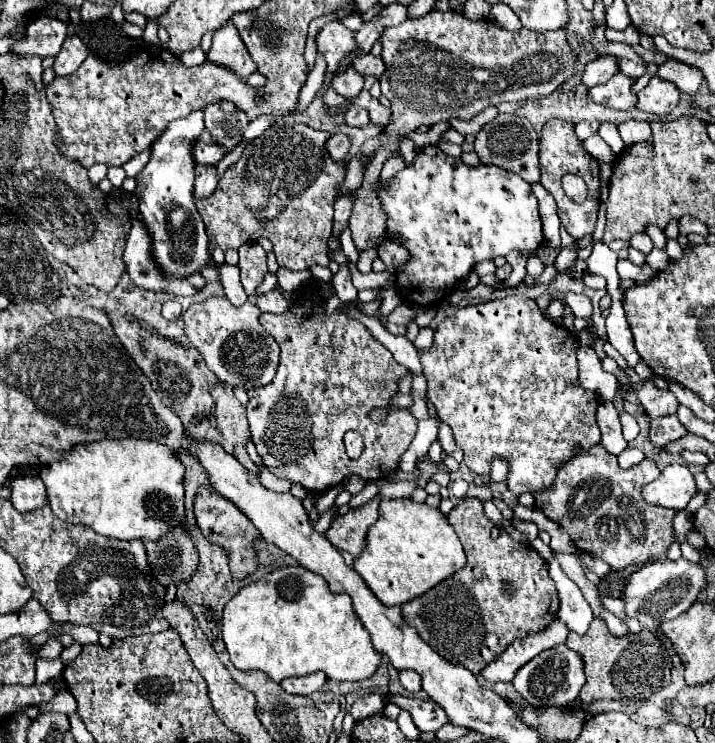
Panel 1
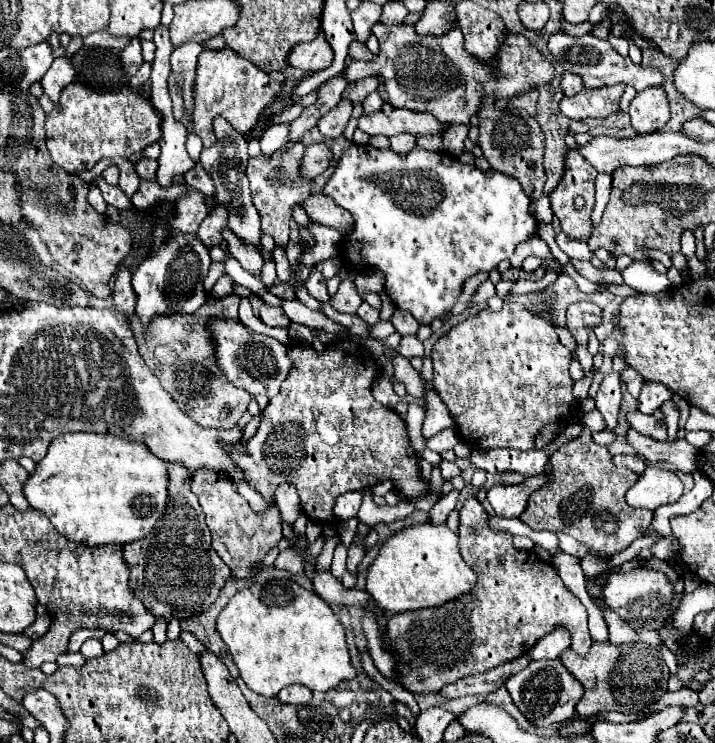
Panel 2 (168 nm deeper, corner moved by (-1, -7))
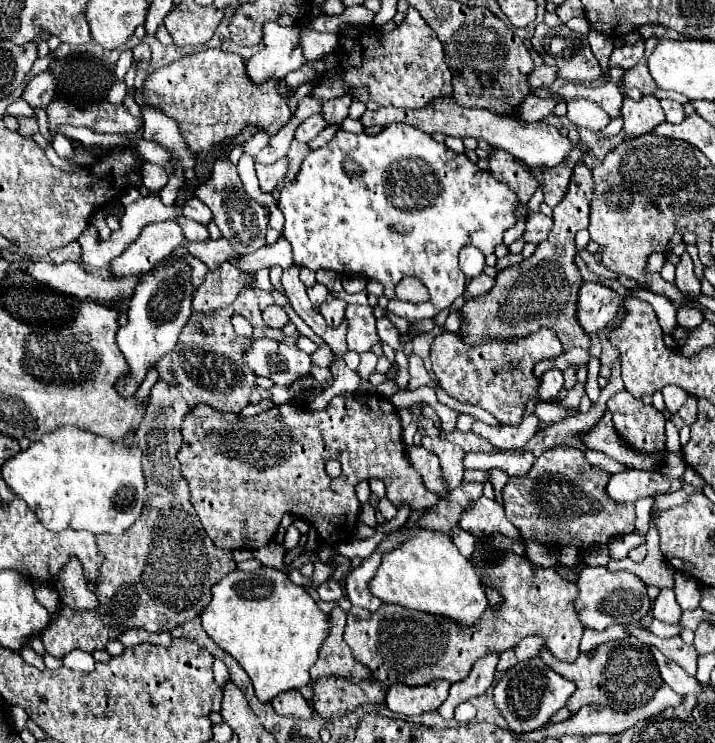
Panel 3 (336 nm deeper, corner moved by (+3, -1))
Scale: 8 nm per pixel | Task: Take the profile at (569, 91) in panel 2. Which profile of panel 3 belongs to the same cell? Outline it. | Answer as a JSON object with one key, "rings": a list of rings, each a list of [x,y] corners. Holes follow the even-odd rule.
{"rings":[[[554,66],[534,68],[532,74],[528,74],[528,86],[530,86],[530,88],[550,88],[552,82],[558,78],[556,72],[558,72],[558,70],[556,70]]]}

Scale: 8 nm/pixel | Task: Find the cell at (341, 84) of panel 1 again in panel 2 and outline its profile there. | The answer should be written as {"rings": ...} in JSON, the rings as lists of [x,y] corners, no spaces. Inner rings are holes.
{"rings":[[[342,98],[342,102],[332,108],[320,122],[318,122],[318,130],[326,136],[326,138],[338,138],[342,136],[344,128],[348,126],[348,120],[352,118],[352,102],[348,98]]]}

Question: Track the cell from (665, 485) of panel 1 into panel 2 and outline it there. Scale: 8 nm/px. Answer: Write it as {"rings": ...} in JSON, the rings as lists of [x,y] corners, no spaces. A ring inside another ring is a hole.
{"rings":[[[648,466],[638,482],[626,492],[626,502],[634,508],[656,510],[658,506],[676,502],[684,492],[682,480],[664,468]]]}

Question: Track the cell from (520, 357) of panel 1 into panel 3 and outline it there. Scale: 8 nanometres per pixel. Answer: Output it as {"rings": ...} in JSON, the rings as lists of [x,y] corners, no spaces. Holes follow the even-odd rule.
{"rings":[[[548,328],[538,330],[526,338],[506,342],[490,340],[480,346],[468,346],[458,334],[442,332],[432,344],[432,370],[438,378],[440,388],[462,404],[472,404],[494,414],[502,424],[516,426],[522,422],[524,406],[534,400],[540,380],[532,368],[540,360],[552,360],[562,356],[562,344],[556,334]]]}

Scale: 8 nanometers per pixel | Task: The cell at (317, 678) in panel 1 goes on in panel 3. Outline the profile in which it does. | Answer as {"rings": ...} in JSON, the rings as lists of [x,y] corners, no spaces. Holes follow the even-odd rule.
{"rings":[[[298,690],[282,692],[270,704],[276,710],[276,714],[292,716],[292,718],[302,718],[302,720],[312,718],[312,712],[314,712],[312,706],[302,698],[302,694]]]}

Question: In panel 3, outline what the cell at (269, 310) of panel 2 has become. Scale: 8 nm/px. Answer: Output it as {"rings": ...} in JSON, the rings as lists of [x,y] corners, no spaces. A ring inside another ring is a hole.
{"rings":[[[276,304],[268,306],[268,308],[262,312],[262,316],[264,316],[266,326],[270,326],[270,328],[284,328],[284,326],[290,322],[288,314],[286,314],[280,306],[276,306]]]}

